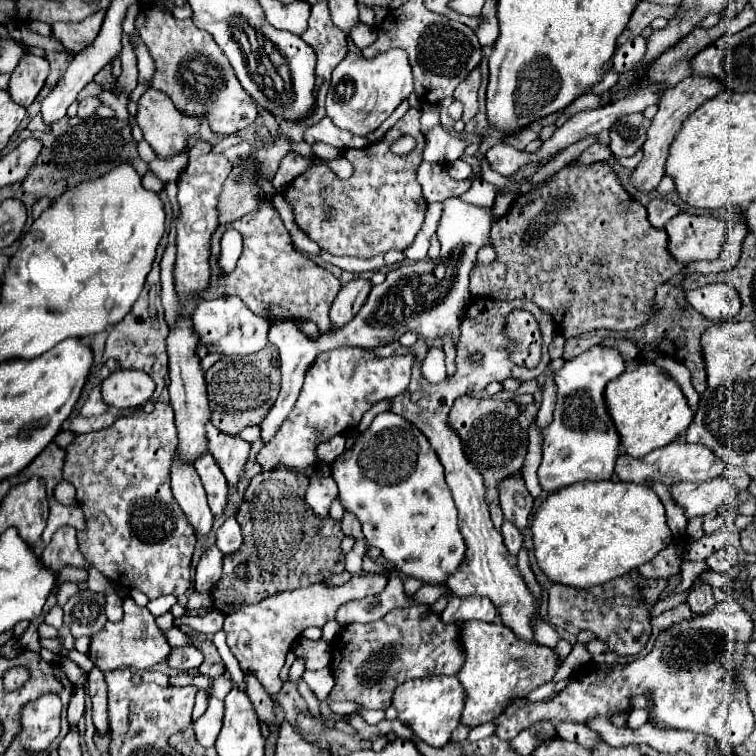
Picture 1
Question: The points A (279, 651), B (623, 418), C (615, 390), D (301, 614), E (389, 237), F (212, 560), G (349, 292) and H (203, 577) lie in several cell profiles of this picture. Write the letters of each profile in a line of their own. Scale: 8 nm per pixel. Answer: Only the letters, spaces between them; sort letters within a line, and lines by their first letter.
A D
B C
E
F H
G

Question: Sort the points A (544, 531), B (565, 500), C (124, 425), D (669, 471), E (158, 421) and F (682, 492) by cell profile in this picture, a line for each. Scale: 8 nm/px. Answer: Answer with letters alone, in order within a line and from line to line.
A B
C E
D
F

